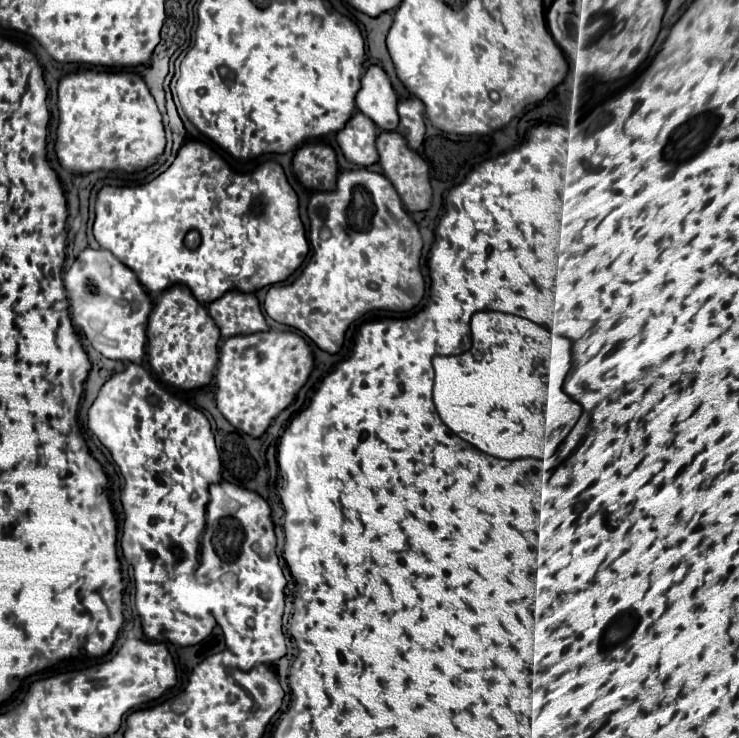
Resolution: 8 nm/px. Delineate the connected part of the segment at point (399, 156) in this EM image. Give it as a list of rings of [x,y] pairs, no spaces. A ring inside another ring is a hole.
[[[381,132],[377,138],[377,150],[379,150],[379,164],[385,172],[385,176],[391,180],[391,184],[399,192],[405,210],[407,212],[427,210],[431,206],[431,198],[433,198],[427,162],[415,150],[409,150],[407,142],[397,132]]]

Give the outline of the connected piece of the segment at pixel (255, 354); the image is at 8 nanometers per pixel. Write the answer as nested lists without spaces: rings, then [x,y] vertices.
[[[257,332],[231,336],[223,342],[217,364],[215,404],[237,430],[259,438],[271,422],[295,400],[313,370],[309,344],[295,332]]]

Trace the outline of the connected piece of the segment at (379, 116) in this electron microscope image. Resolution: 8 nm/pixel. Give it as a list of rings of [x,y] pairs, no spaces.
[[[369,66],[363,74],[361,90],[357,92],[357,108],[371,118],[379,130],[397,128],[397,94],[381,66]]]

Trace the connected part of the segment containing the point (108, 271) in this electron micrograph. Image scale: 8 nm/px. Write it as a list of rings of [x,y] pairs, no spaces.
[[[85,248],[73,266],[64,273],[73,326],[91,342],[91,346],[111,360],[141,364],[145,356],[145,330],[151,312],[151,300],[137,276],[107,250]]]

